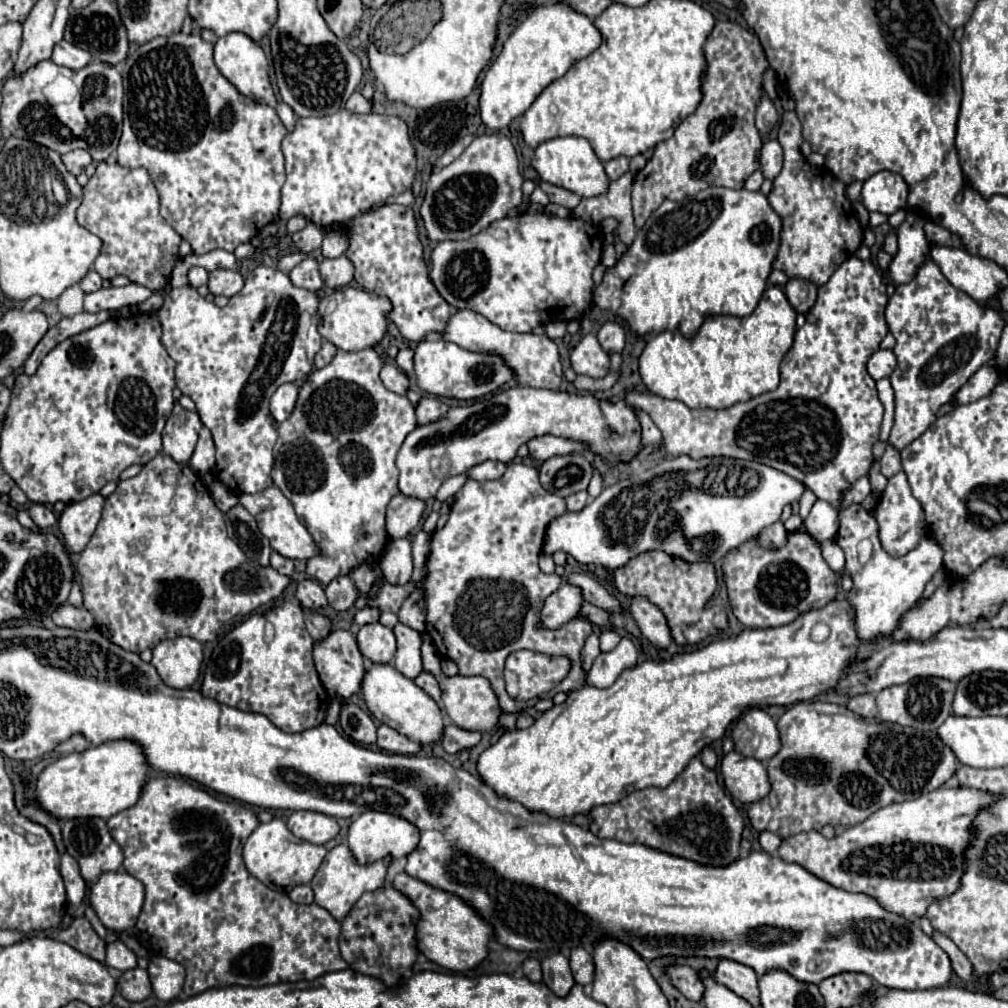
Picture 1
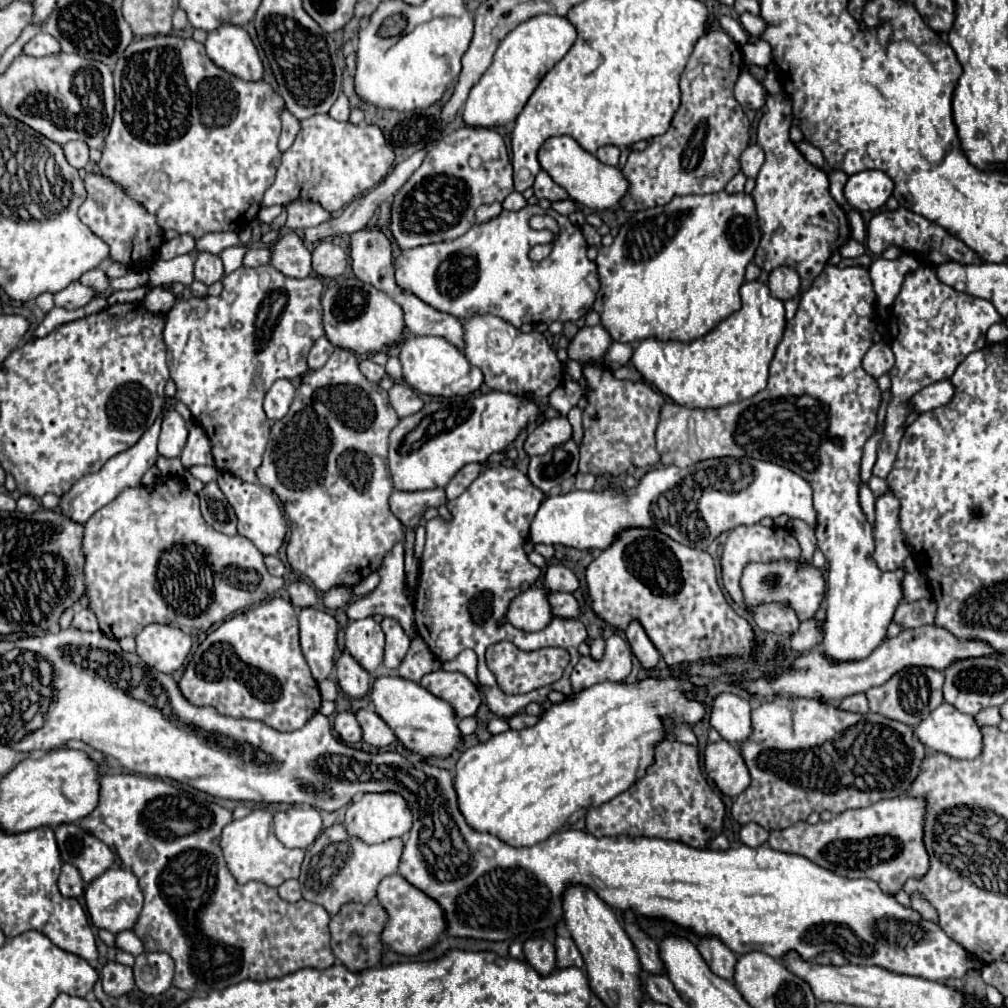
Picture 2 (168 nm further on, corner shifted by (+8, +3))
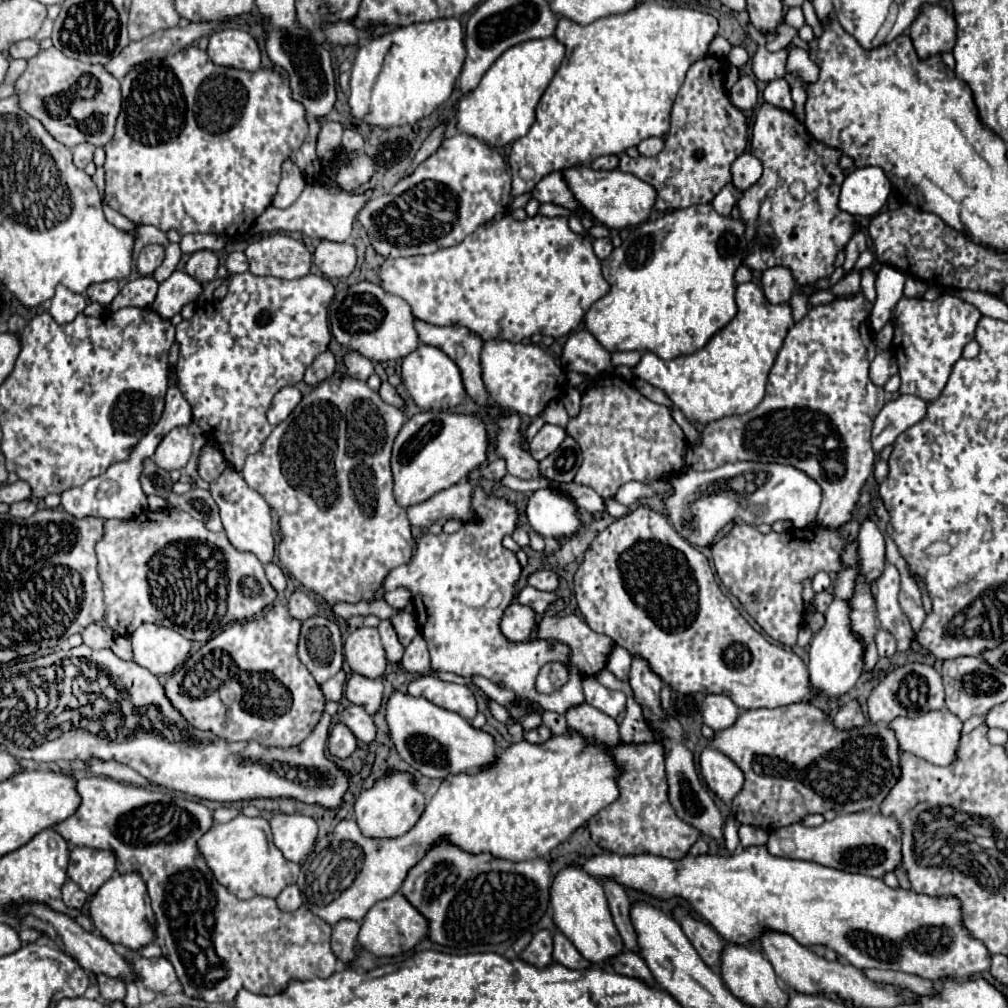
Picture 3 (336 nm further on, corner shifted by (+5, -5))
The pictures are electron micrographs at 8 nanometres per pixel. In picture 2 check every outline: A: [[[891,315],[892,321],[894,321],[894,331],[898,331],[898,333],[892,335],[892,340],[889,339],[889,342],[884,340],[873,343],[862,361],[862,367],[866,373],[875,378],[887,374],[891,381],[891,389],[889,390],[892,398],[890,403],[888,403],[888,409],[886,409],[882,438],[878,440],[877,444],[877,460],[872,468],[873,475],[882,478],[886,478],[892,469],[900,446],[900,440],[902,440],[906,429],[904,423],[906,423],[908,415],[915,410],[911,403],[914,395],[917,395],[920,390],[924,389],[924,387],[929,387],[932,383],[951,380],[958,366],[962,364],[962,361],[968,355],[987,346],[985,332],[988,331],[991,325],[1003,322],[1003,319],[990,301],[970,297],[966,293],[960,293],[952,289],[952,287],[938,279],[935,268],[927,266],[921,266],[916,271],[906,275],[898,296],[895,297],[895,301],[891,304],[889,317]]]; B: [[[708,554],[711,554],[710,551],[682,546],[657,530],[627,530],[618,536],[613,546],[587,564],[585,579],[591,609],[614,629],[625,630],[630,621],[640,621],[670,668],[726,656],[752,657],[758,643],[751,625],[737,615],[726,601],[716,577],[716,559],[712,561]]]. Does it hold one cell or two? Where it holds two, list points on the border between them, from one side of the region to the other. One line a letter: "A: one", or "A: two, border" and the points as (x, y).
A: two, border (889, 341), (894, 361), (887, 374)
B: one

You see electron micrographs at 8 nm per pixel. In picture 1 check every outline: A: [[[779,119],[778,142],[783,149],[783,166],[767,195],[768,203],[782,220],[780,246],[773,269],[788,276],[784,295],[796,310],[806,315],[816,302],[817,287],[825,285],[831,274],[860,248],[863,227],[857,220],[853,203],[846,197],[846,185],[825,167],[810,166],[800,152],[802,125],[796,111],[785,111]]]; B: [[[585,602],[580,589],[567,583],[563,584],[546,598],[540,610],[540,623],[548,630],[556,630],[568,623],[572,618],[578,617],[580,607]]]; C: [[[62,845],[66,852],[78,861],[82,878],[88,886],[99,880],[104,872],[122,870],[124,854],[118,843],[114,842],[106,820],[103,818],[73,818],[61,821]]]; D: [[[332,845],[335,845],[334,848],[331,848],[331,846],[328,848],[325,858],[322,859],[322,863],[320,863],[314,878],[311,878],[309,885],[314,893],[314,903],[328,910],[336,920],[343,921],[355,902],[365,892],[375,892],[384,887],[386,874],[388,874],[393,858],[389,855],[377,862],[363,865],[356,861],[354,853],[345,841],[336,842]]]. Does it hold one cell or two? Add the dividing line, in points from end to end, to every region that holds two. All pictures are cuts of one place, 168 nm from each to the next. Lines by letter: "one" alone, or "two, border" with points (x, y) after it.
A: two, border (789, 279), (791, 277), (803, 277), (816, 287)
B: one
C: one
D: one

